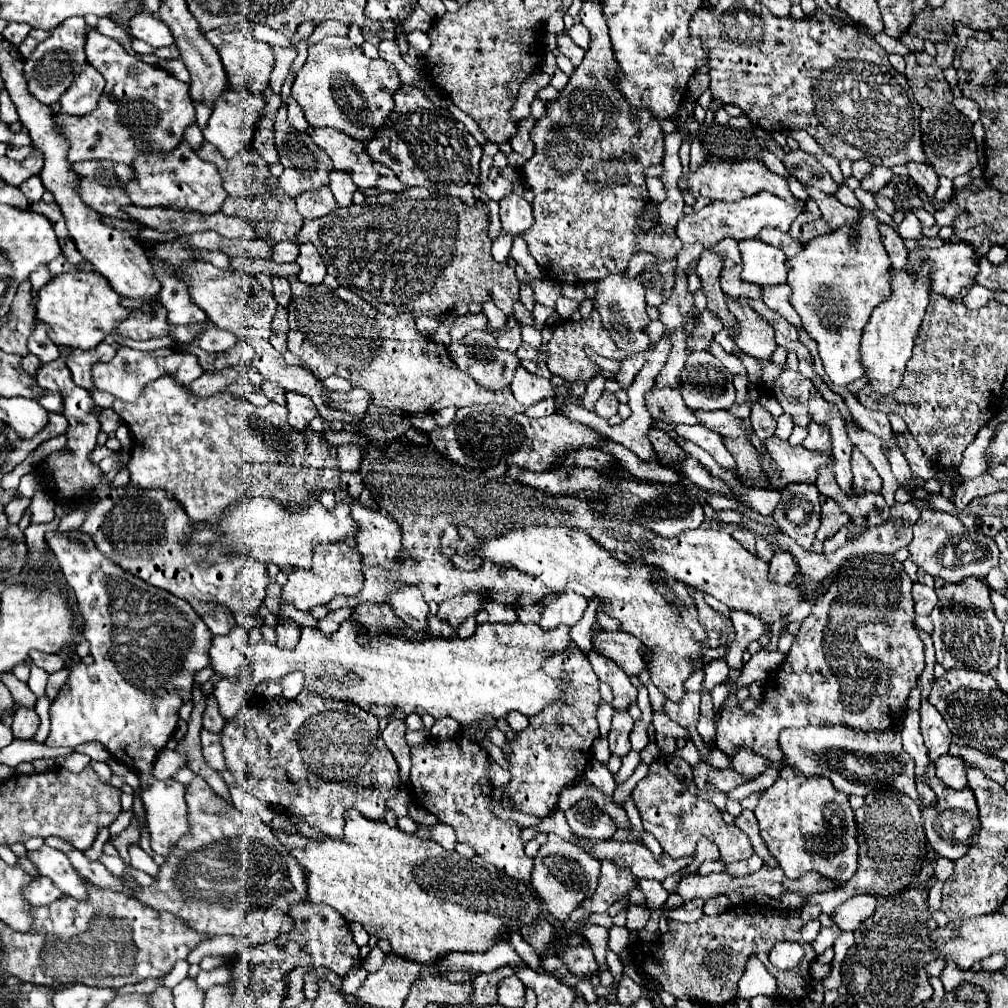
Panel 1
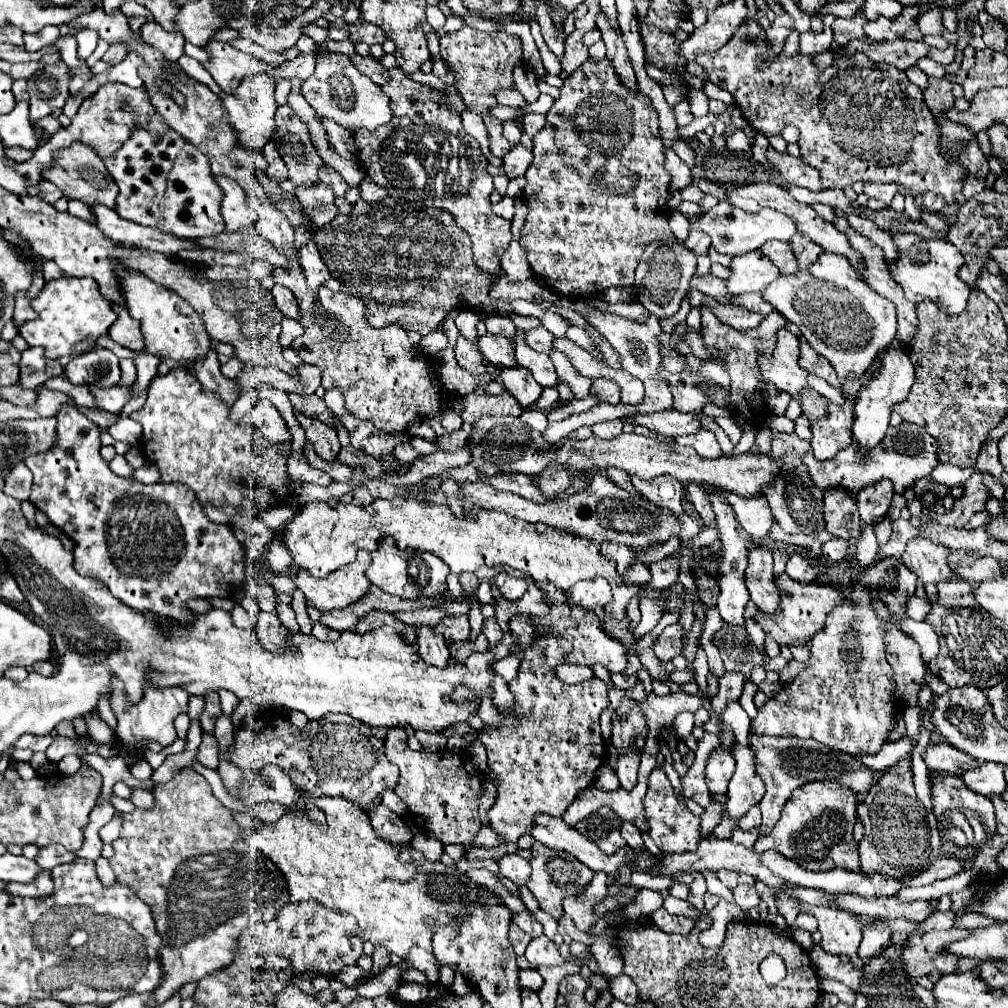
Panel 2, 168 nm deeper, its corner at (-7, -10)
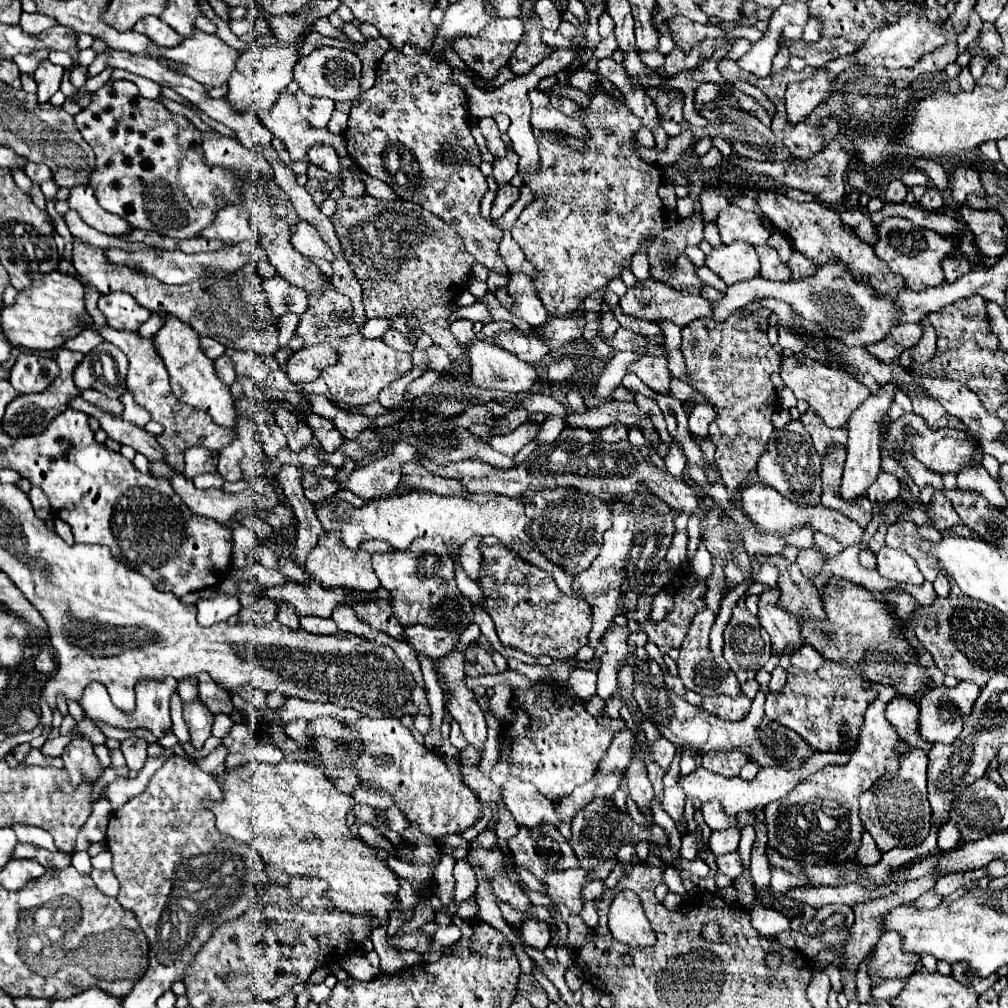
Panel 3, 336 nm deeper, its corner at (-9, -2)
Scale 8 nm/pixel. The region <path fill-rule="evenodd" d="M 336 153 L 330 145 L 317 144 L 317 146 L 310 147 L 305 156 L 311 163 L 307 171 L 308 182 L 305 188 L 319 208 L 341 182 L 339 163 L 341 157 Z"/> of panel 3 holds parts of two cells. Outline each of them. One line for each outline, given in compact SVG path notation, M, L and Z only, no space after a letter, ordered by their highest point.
M317 144L317 146L310 147L305 157L309 158L311 164L317 165L323 171L340 177L341 167L339 161L341 157L336 153L330 145Z
M314 164L309 165L307 175L306 191L312 196L314 204L320 208L322 202L329 198L333 189L339 185L341 178L323 171L323 169Z

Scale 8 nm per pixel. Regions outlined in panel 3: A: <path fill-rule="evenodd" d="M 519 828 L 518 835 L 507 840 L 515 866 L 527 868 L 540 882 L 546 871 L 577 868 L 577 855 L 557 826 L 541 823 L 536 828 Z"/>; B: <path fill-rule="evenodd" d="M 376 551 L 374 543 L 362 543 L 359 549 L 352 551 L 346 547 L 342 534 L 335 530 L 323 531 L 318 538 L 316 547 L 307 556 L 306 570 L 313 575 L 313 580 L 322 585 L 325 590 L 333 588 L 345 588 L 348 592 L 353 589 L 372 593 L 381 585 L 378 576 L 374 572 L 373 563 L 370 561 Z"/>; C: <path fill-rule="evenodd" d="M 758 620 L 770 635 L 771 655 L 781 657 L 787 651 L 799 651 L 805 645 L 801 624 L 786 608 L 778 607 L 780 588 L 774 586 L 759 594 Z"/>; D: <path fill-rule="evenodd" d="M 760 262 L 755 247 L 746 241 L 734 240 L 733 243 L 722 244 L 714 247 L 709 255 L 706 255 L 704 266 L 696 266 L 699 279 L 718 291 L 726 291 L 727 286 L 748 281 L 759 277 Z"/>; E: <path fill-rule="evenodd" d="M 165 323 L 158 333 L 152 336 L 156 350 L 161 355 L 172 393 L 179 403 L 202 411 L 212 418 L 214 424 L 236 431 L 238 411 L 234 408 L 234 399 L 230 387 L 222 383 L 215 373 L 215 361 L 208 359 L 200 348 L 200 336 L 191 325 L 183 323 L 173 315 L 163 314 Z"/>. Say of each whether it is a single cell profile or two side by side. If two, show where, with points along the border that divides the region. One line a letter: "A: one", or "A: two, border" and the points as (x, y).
A: one
B: one
C: one
D: two, border (704, 266), (707, 266), (727, 285)
E: one

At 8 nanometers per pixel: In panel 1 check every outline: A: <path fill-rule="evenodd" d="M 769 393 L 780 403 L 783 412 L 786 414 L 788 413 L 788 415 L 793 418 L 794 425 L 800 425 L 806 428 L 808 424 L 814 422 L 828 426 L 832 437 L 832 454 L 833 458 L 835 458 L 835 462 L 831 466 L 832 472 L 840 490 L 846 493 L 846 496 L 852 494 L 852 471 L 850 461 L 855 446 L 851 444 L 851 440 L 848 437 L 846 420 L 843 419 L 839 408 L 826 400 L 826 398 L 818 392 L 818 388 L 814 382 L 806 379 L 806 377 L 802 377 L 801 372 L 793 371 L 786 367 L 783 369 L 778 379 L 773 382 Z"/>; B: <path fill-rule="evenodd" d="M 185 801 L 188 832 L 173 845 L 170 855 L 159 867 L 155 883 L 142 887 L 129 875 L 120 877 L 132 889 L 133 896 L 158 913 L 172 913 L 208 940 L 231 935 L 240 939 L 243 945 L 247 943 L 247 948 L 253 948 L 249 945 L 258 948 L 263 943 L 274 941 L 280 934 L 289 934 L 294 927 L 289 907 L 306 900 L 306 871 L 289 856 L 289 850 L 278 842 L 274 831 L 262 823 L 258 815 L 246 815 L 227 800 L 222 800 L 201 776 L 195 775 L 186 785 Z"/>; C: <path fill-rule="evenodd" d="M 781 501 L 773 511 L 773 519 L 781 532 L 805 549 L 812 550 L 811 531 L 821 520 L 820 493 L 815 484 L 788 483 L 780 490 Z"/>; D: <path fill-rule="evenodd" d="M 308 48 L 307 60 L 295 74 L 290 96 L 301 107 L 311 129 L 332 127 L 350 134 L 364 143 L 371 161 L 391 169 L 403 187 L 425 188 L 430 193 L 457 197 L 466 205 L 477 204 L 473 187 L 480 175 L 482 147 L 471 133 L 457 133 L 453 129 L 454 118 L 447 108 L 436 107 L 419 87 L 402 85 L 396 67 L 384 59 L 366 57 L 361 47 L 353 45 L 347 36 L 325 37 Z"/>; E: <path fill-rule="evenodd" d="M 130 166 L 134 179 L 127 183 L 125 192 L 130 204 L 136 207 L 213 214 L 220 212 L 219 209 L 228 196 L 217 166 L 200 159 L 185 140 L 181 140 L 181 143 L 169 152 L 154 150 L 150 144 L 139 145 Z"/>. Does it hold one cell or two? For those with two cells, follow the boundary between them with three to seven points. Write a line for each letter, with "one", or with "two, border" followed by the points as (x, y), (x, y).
A: one
B: one
C: one
D: two, border (402, 85), (392, 95), (393, 108), (384, 118), (384, 123), (373, 132), (364, 144)
E: one

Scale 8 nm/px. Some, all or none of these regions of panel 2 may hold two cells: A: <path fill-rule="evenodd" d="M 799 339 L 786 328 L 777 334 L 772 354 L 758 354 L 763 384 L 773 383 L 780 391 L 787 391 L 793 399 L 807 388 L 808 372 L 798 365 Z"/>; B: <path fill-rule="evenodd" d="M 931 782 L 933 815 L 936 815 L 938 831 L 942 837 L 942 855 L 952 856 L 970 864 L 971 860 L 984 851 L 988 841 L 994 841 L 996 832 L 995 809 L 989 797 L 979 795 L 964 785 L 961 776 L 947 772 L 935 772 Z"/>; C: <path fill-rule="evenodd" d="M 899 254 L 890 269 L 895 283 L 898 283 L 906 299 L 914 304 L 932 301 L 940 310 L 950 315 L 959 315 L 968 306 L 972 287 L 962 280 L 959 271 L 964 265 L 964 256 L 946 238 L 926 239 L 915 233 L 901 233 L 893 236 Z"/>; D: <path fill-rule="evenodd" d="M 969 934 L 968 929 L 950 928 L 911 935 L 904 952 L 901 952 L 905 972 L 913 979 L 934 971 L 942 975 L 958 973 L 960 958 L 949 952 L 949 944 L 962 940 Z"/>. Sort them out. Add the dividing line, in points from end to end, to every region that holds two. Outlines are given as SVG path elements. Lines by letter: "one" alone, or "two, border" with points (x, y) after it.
A: one
B: one
C: one
D: one

